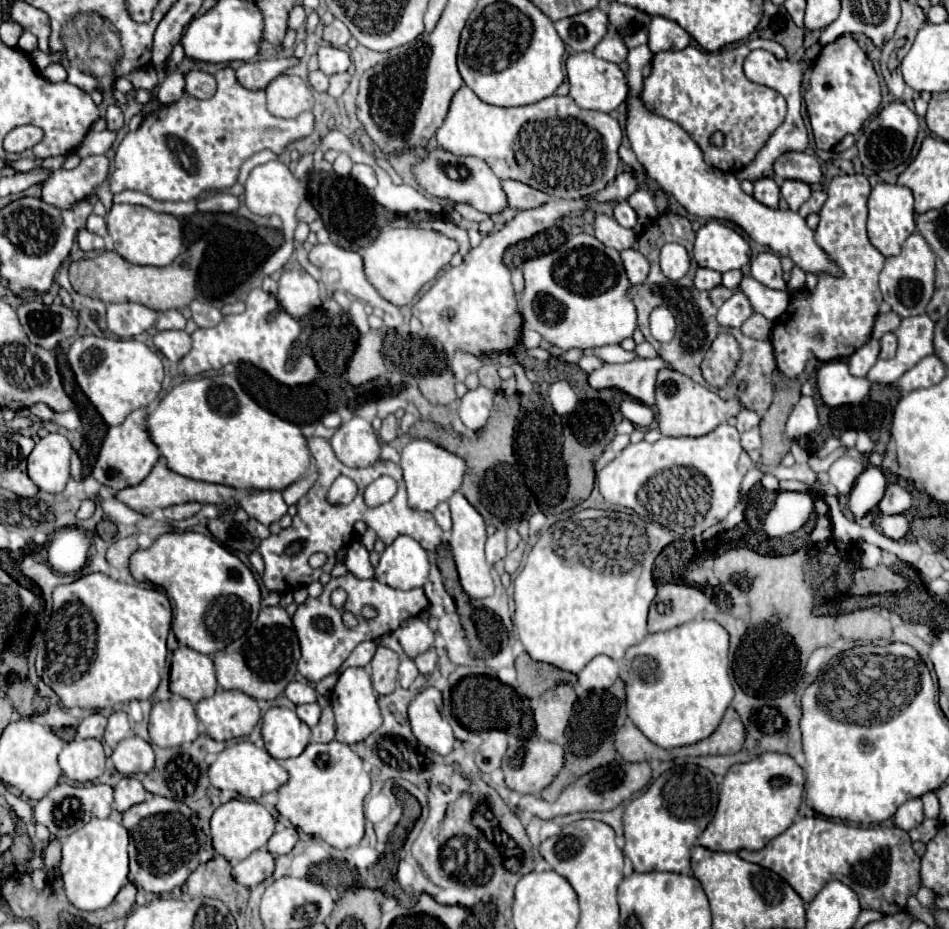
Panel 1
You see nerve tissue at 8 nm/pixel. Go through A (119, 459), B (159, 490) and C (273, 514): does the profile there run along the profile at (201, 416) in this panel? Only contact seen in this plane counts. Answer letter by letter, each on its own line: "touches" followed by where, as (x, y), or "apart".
A: touches (149, 436)
B: touches (196, 478)
C: touches (270, 490)

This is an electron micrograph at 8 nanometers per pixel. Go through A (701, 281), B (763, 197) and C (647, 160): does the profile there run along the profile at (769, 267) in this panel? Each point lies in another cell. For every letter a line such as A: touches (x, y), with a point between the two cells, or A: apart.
A: apart
B: apart
C: touches (774, 252)

